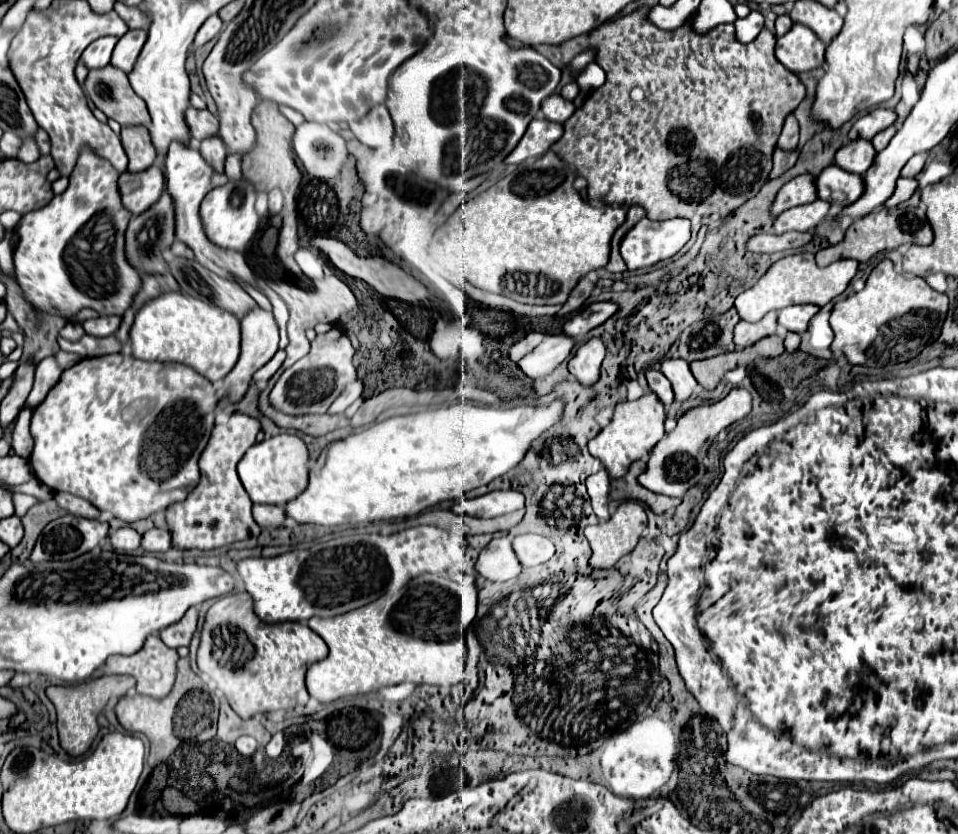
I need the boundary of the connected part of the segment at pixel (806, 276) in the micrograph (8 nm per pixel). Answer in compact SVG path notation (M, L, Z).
M802 251L798 255L788 255L780 261L776 261L766 275L750 289L740 293L736 297L734 307L740 313L740 319L744 321L760 321L768 311L780 311L788 305L800 305L800 303L814 303L814 305L826 305L836 295L844 293L850 279L856 275L858 261L854 259L842 259L836 261L824 269L820 269L814 261L814 253Z

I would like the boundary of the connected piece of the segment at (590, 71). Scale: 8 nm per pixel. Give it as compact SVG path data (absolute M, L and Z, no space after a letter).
M588 63L588 65L584 67L584 71L579 74L579 79L581 79L581 90L589 93L604 85L606 73L602 71L602 67L600 67L598 63Z

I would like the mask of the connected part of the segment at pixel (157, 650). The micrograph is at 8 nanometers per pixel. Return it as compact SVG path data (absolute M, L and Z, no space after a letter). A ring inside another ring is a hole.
M150 635L138 653L112 655L106 665L116 675L132 675L140 695L160 699L166 697L174 685L176 661L176 649L166 647L158 635Z

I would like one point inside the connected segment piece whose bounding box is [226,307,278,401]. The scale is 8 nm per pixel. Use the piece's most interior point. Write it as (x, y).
(259, 330)

